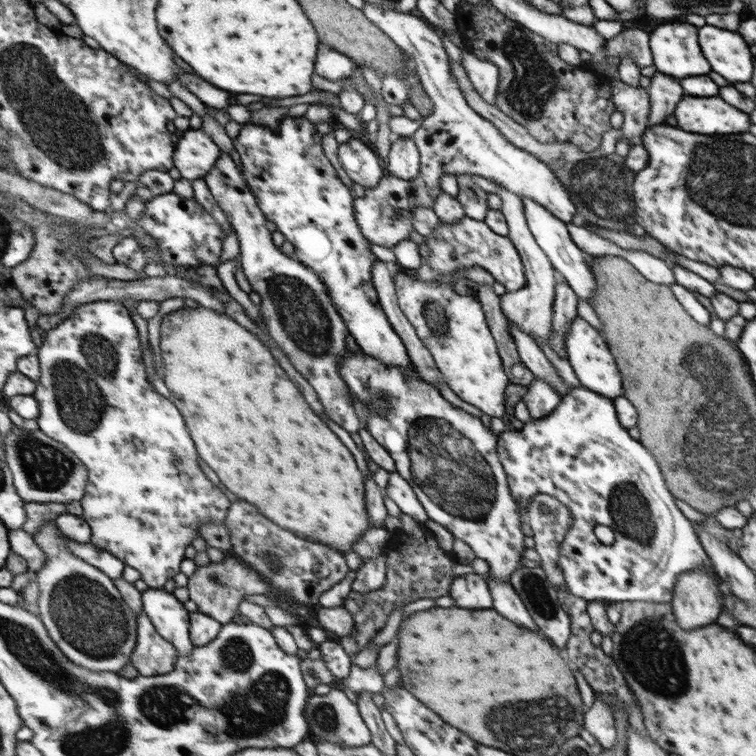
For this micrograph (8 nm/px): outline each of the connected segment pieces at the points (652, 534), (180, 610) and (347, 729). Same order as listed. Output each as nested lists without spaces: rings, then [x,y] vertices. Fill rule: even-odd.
[[[572,389],[555,410],[541,420],[532,420],[520,429],[507,429],[498,435],[498,456],[502,457],[510,491],[525,517],[527,505],[538,494],[555,497],[572,516],[572,525],[559,546],[559,566],[568,590],[583,599],[600,599],[608,604],[626,601],[670,603],[678,576],[696,568],[707,568],[724,591],[722,578],[712,570],[704,545],[692,528],[690,520],[674,504],[674,496],[666,490],[654,456],[632,440],[617,416],[614,400],[592,390]],[[604,525],[612,529],[615,542],[606,545],[594,534],[594,528]]]
[[[151,587],[144,592],[144,601],[145,611],[162,636],[176,646],[180,656],[192,656],[197,645],[192,639],[192,613],[186,603],[165,588]]]
[[[334,686],[324,696],[314,695],[308,700],[308,706],[304,710],[308,728],[310,728],[310,740],[312,742],[332,742],[342,748],[358,748],[372,742],[372,734],[360,716],[357,704],[348,699],[344,691]]]

